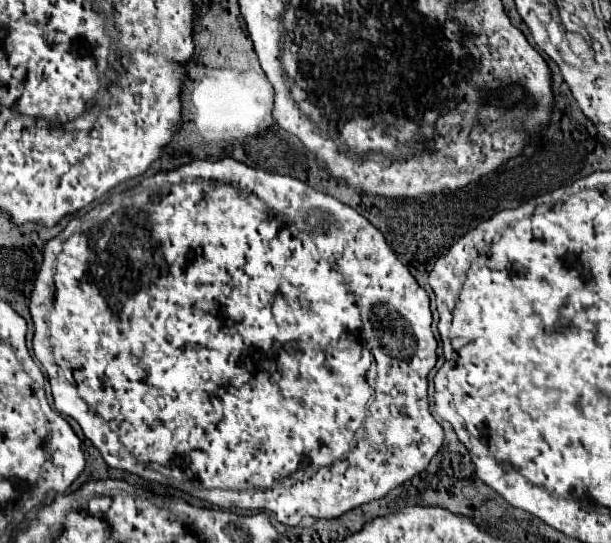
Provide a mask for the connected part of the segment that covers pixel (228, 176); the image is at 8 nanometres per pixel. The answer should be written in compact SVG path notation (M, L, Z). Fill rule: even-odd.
M222 158L222 160L216 160L216 162L210 162L210 160L198 160L198 162L190 162L190 164L184 164L176 170L170 170L170 172L158 172L156 176L152 178L146 178L142 180L136 188L130 188L126 192L120 192L120 194L112 194L106 202L94 206L90 212L82 214L82 216L76 216L68 222L68 226L64 228L66 232L70 234L60 234L52 240L48 240L48 244L44 244L44 260L42 260L42 266L36 274L36 280L34 280L34 288L32 288L32 296L30 296L30 316L32 316L32 322L34 322L34 340L32 340L32 346L34 346L34 356L38 358L38 362L44 366L46 374L48 374L48 380L50 380L50 386L52 386L52 396L54 396L54 406L60 414L66 414L70 418L74 418L84 436L100 450L104 462L110 466L110 468L118 468L118 470L124 470L124 472L130 472L130 474L136 474L148 482L158 482L158 484L164 484L164 486L172 486L176 490L182 490L198 500L206 500L222 510L234 510L234 508L242 508L242 510L258 510L258 512L272 512L276 516L278 522L286 524L286 526L298 526L300 520L304 516L312 516L312 518L326 518L326 520L332 520L332 518L338 518L342 516L344 512L352 510L352 508L358 508L366 502L372 502L372 500L378 500L378 498L384 498L392 488L404 484L406 480L414 478L416 474L420 474L422 470L426 470L426 466L430 464L430 460L434 458L434 454L438 452L438 448L442 446L442 440L444 440L444 430L442 426L436 422L436 418L430 414L430 404L428 404L428 374L430 370L436 366L438 362L438 354L436 354L436 348L438 348L438 342L434 340L434 334L432 334L432 314L430 314L430 298L426 294L424 288L418 286L418 282L414 280L414 276L410 274L410 270L396 258L396 254L392 252L392 248L386 244L382 232L378 228L374 228L362 214L358 214L354 208L342 204L340 200L324 194L324 192L318 192L314 190L312 186L304 184L302 180L294 178L294 176L288 176L288 174L274 174L274 172L266 172L266 170L258 170L258 168L250 168L234 158ZM48 288L52 288L52 298L50 298L50 314L48 314L48 300L40 300L40 292L48 292ZM384 390L390 390L390 396L394 398L394 404L396 408L400 408L400 412L396 412L396 416L392 416L392 420L384 420L384 424L380 424L380 428L372 428L372 420L368 420L368 414L370 414L370 408L378 406L378 408L384 408L384 406L394 406L392 404L392 398L388 396L388 392ZM364 420L368 420L368 428L364 428L364 436L358 438L358 432L364 424Z

